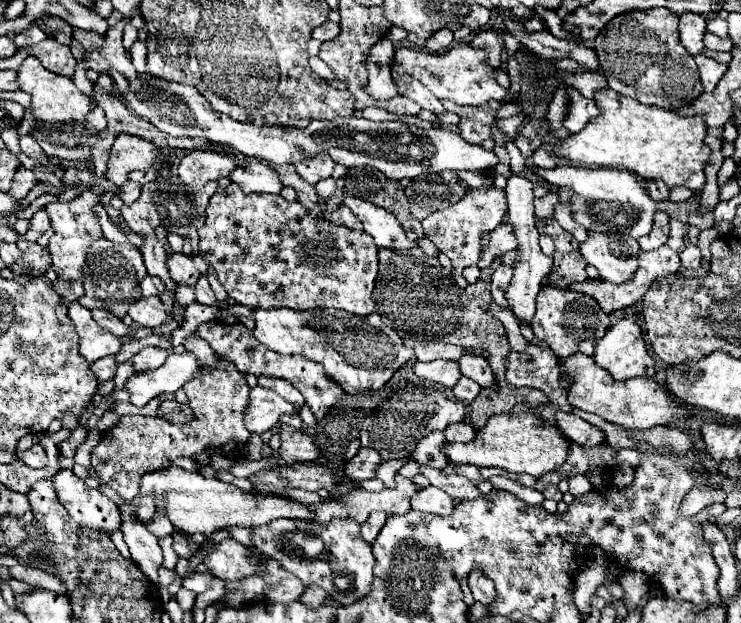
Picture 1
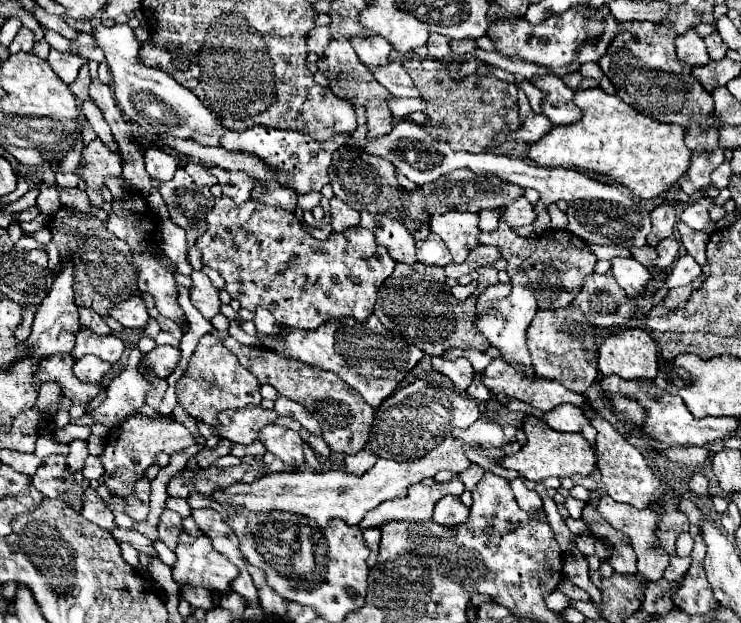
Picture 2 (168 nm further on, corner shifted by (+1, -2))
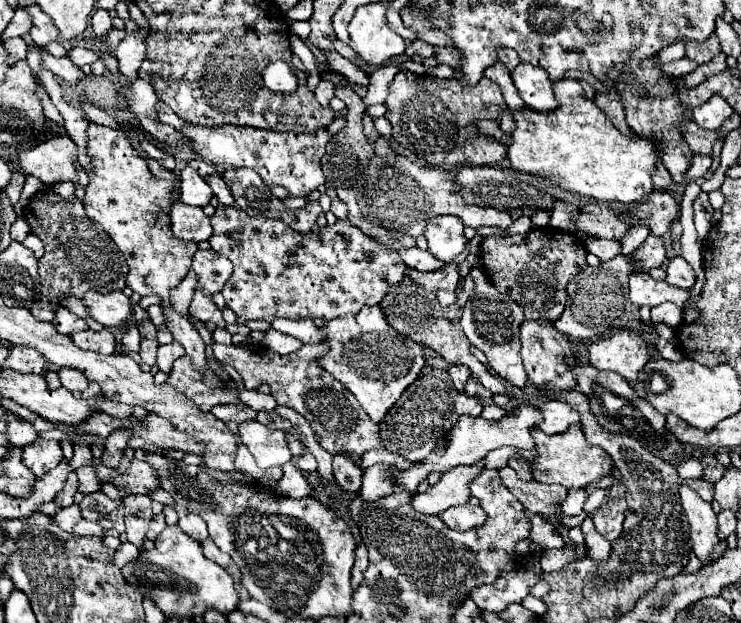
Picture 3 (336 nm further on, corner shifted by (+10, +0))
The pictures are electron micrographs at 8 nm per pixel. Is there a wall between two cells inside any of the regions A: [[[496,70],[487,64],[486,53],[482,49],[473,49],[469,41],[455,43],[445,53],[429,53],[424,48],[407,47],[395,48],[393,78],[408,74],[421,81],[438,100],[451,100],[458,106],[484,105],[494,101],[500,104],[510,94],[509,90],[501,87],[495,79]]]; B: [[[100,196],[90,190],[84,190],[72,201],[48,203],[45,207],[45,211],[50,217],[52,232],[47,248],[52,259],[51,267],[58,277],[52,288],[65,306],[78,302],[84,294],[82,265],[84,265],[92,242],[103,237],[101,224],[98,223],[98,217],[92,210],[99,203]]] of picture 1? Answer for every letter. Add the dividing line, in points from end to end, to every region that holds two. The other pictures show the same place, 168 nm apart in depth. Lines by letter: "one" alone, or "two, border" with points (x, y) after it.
A: one
B: one

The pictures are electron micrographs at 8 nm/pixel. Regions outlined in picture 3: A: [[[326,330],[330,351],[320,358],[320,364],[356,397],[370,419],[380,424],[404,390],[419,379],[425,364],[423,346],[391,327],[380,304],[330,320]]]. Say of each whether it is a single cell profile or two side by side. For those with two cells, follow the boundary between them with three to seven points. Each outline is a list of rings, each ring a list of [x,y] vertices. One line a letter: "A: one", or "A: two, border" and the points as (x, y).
A: one

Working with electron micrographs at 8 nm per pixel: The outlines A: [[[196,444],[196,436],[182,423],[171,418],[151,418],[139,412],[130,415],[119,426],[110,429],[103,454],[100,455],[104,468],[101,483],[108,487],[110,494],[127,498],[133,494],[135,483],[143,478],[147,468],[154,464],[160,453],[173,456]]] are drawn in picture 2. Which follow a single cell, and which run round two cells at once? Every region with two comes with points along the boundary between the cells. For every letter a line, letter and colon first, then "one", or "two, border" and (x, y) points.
A: one

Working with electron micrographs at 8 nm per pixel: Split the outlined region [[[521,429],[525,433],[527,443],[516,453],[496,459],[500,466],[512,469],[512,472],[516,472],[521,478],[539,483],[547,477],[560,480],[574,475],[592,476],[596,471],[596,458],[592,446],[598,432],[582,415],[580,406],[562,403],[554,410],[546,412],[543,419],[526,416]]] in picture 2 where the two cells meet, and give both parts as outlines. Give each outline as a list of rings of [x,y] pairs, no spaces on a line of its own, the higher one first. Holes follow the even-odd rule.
[[[562,403],[554,410],[546,412],[543,420],[555,431],[580,433],[591,446],[595,444],[595,436],[598,432],[590,425],[589,420],[582,415],[580,406]]]
[[[532,415],[525,417],[521,429],[525,433],[527,443],[516,453],[496,459],[500,466],[512,469],[512,472],[516,472],[521,478],[539,483],[547,477],[556,477],[560,480],[574,475],[592,476],[596,471],[594,449],[580,433],[555,431],[545,423],[545,420]]]

